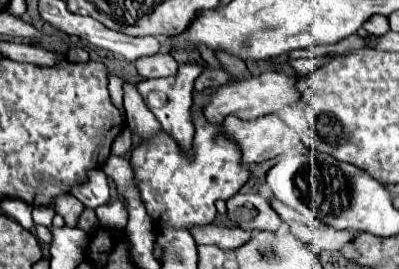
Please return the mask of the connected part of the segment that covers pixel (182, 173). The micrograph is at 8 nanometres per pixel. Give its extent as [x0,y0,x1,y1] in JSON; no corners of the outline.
[131,109,249,231]

